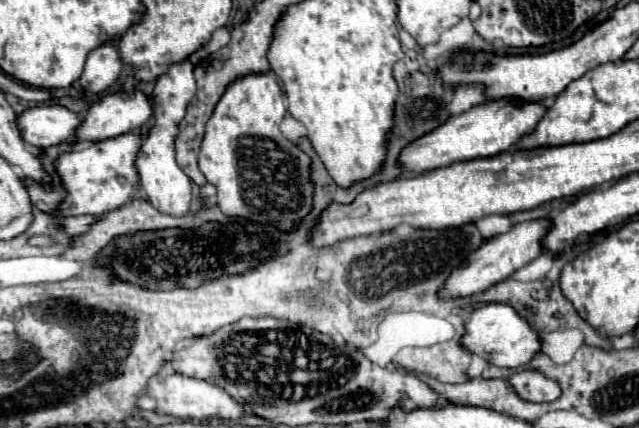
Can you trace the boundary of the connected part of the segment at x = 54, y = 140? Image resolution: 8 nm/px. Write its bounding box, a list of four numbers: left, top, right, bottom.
[16,105,80,149]

